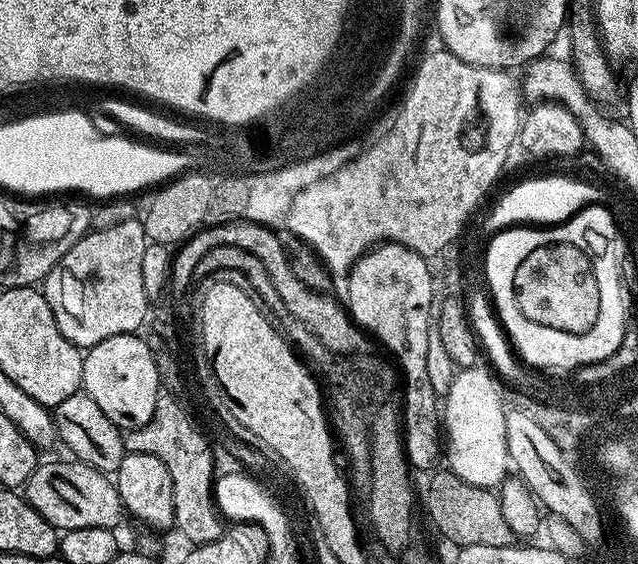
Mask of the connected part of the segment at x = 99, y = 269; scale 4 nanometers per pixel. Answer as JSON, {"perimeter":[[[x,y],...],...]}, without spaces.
{"perimeter":[[[134,217],[131,221],[123,221],[123,225],[111,225],[111,229],[99,229],[98,231],[90,230],[88,235],[84,235],[84,237],[53,266],[51,273],[45,276],[43,280],[43,294],[45,300],[51,305],[53,316],[59,325],[59,329],[63,333],[63,337],[70,339],[76,347],[88,349],[107,337],[132,335],[142,330],[140,327],[145,323],[145,314],[148,313],[149,303],[151,303],[151,297],[143,289],[143,249],[145,248],[146,242],[145,224],[137,217]]]}

